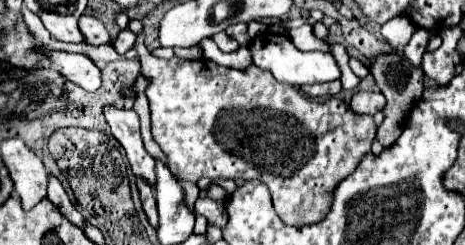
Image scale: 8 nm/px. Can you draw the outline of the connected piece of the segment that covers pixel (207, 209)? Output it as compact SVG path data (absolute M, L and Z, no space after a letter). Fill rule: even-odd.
M198 197L196 203L194 203L194 211L198 215L204 215L208 219L210 225L216 225L218 229L224 229L228 225L228 213L226 213L226 207L210 197Z

